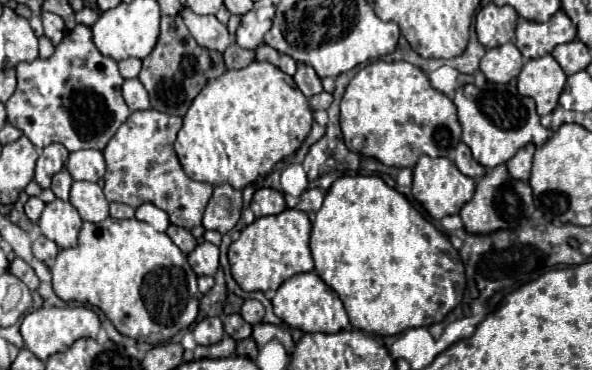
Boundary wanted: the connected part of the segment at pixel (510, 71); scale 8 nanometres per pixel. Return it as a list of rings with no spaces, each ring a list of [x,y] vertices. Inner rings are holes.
[[[513,43],[493,47],[481,59],[481,71],[493,83],[509,83],[519,75],[523,67],[523,57]]]

